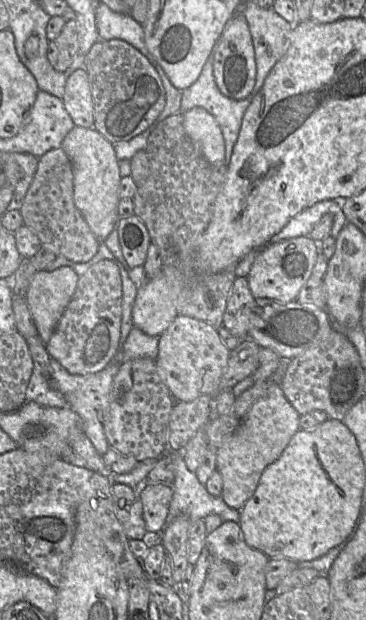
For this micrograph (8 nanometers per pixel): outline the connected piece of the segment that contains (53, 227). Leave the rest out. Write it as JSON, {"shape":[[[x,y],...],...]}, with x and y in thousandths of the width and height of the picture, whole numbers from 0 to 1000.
{"shape":[[[169,239],[142,240],[107,255],[101,274],[74,313],[49,337],[66,365],[85,369],[115,397],[153,413],[205,424],[232,424],[268,406],[273,387],[254,377],[202,327],[199,273]]]}

